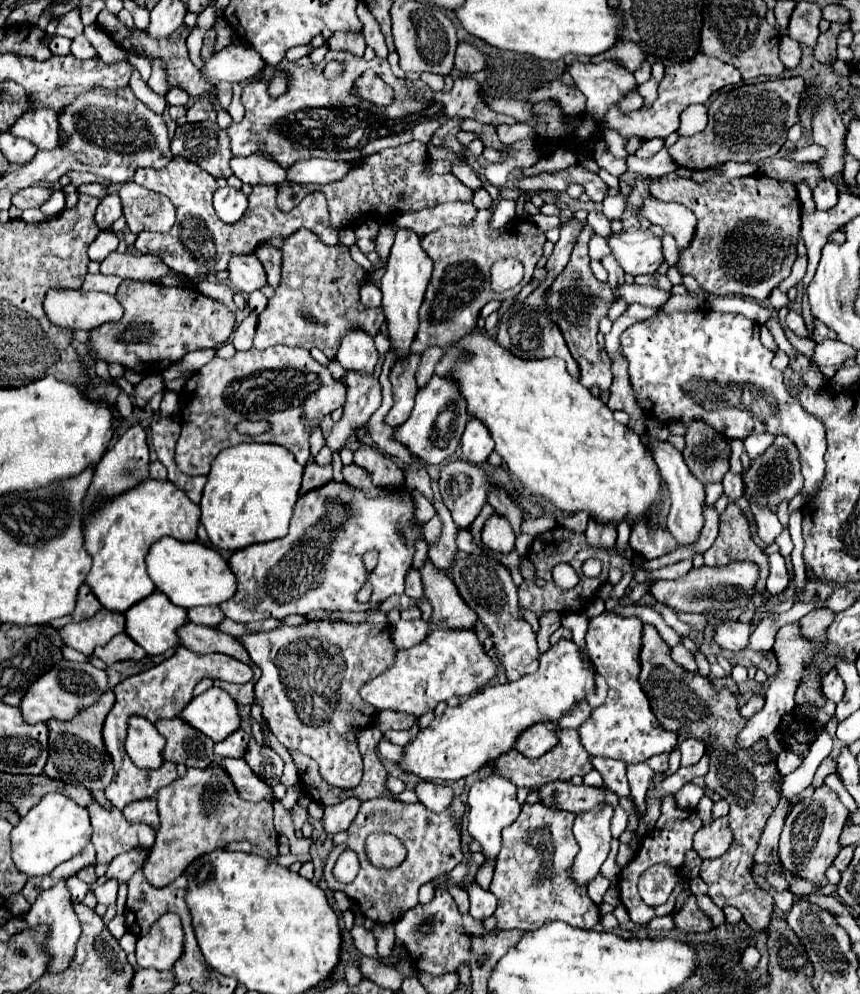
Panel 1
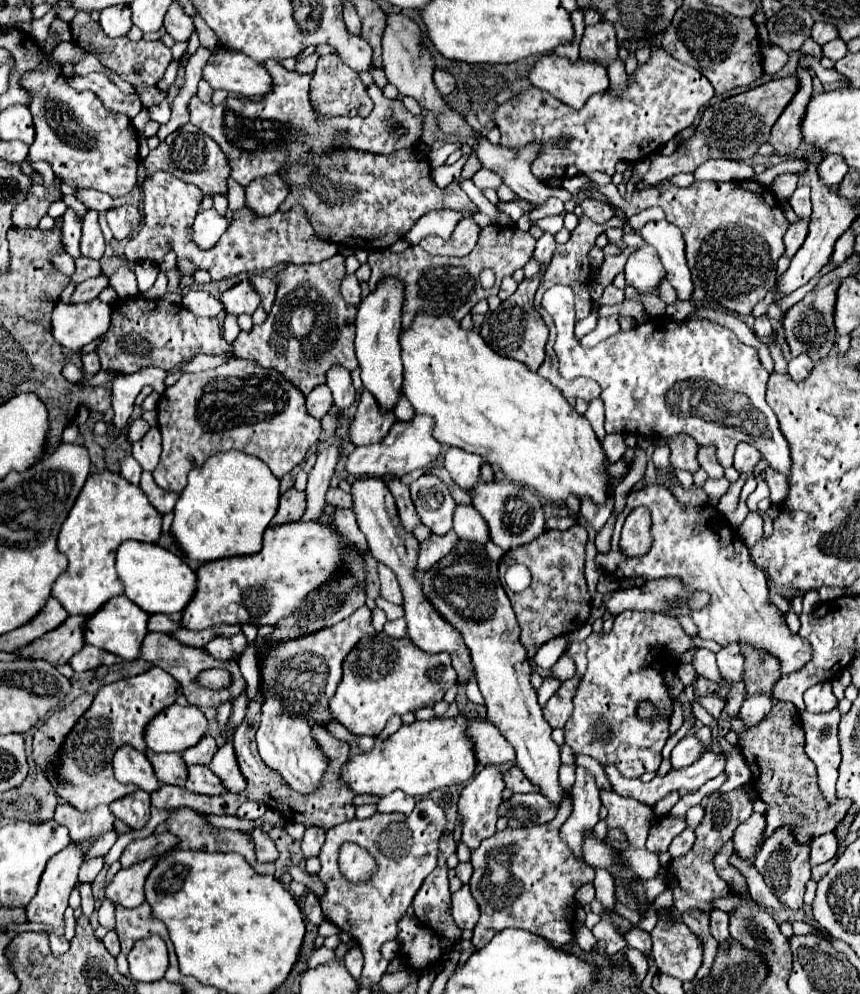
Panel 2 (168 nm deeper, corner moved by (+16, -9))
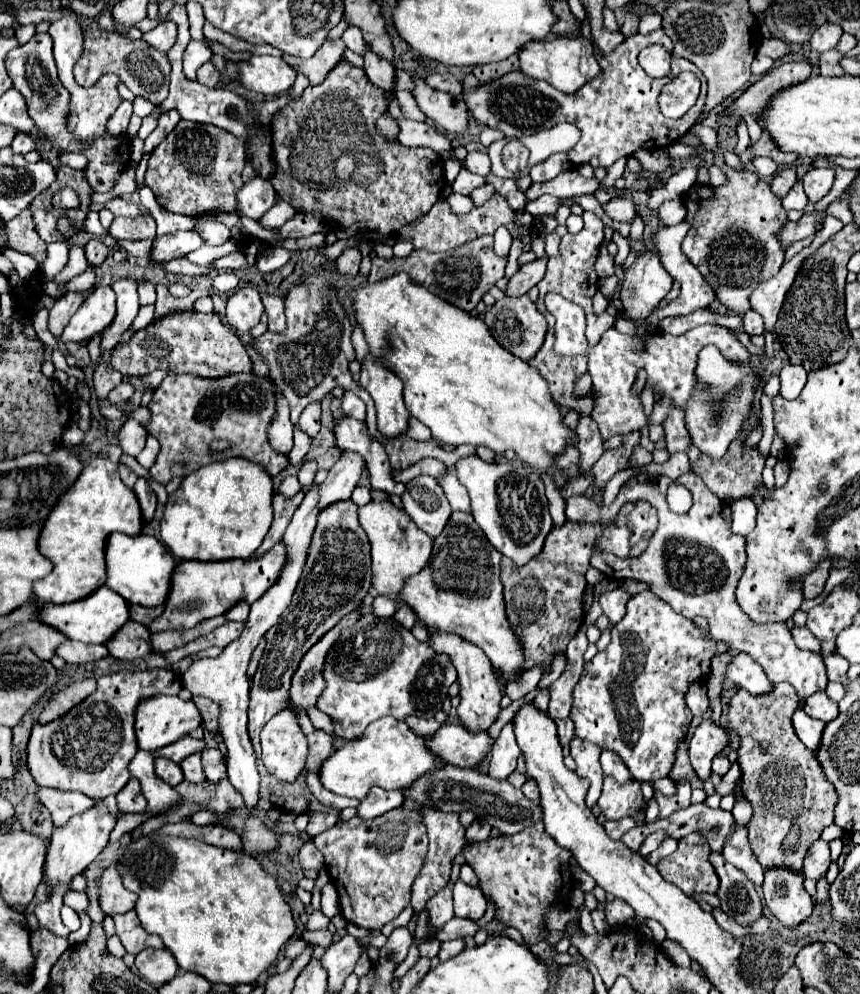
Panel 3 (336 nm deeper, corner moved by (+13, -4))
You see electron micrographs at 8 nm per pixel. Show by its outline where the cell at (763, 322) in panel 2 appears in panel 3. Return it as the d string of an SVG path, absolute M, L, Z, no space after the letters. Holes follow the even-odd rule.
M749 310L743 314L743 330L753 336L753 334L763 334L763 318L755 310Z

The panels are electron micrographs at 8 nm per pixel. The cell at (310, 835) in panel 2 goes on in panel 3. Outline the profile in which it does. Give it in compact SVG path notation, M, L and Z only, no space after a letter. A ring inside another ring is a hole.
M309 840L301 846L299 850L299 864L303 870L321 870L323 864L323 854L315 848L315 844Z

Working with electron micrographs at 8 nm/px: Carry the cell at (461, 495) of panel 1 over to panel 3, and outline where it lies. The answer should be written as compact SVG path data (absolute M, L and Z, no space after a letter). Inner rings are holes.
M415 476L411 482L407 482L401 502L409 518L413 518L415 524L431 538L441 534L451 516L447 496L431 476Z

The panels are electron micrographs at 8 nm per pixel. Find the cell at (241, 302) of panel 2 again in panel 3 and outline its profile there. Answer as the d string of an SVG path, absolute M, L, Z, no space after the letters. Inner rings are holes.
M241 288L227 300L225 320L229 326L249 332L253 326L259 324L263 314L263 302L255 288Z

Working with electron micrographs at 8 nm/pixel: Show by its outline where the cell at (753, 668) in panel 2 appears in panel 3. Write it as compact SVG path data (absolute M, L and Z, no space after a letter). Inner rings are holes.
M783 682L777 684L775 690L769 696L755 698L747 694L747 690L739 690L729 704L729 724L739 734L741 746L737 750L737 762L741 768L741 792L753 806L753 818L749 820L749 842L751 848L761 862L765 870L771 868L789 868L795 872L801 872L803 858L811 844L821 836L823 828L833 824L833 810L837 804L837 794L831 782L825 780L823 770L819 762L815 760L815 754L799 742L799 738L793 732L791 716L797 710L799 696L791 688L791 684Z

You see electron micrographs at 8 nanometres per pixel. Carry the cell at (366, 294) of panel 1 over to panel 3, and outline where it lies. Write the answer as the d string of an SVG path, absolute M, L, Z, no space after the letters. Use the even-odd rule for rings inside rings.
M345 246L345 250L341 252L341 256L335 260L337 262L337 270L347 276L353 278L359 272L359 264L361 264L361 252L359 246Z

